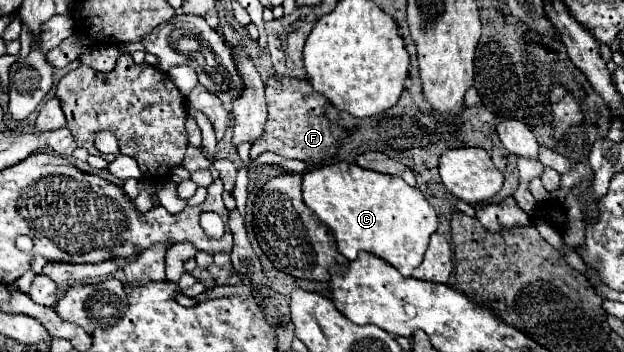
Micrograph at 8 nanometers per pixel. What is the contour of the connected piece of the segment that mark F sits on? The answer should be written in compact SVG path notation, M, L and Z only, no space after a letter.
M272 75L272 79L268 79L266 85L266 101L268 101L268 121L262 137L256 143L252 143L250 159L256 159L264 151L272 151L286 159L318 163L324 159L332 159L342 139L346 139L348 135L346 127L334 125L324 117L328 99L312 91L312 85L306 79Z

